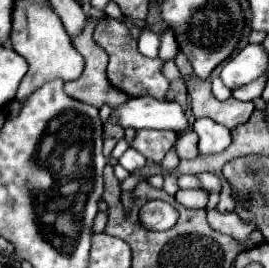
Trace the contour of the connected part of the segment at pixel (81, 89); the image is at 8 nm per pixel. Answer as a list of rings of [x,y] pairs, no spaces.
[[[87,18],[81,34],[77,38],[71,38],[77,52],[85,58],[85,70],[81,78],[65,84],[65,92],[71,98],[95,108],[101,108],[105,102],[111,102],[111,106],[121,106],[121,102],[129,100],[129,96],[113,90],[113,86],[109,88],[109,80],[105,78],[107,54],[93,42],[93,30],[97,22],[97,18]]]

